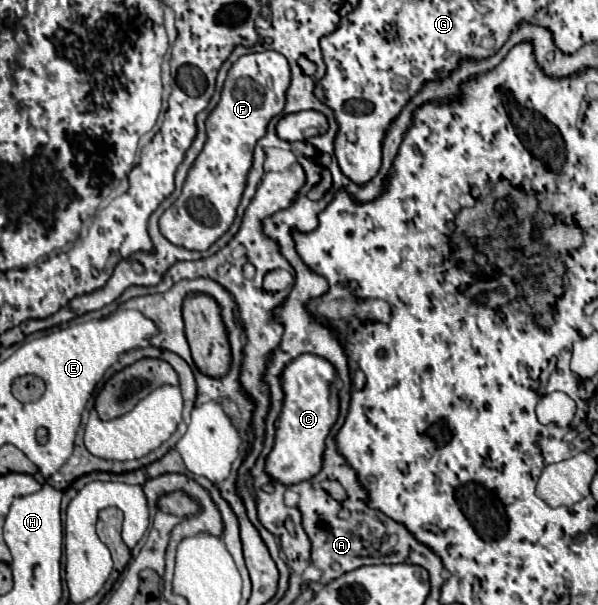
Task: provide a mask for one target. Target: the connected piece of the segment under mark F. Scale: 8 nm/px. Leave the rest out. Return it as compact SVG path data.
M276 50L250 52L232 64L220 102L206 118L206 144L188 170L182 194L160 216L164 238L176 246L204 252L230 228L246 186L254 144L266 134L270 118L284 110L286 86L290 86L288 60Z

